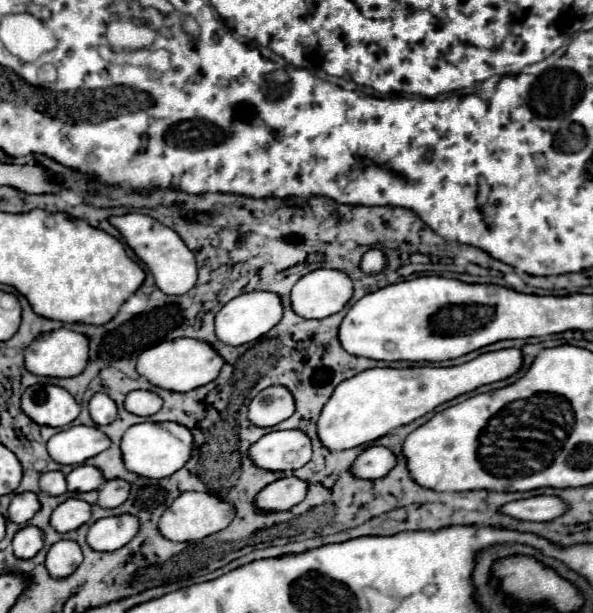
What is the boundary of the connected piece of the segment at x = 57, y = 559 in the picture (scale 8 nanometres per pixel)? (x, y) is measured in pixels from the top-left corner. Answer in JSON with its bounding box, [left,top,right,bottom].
[45,541,83,579]

